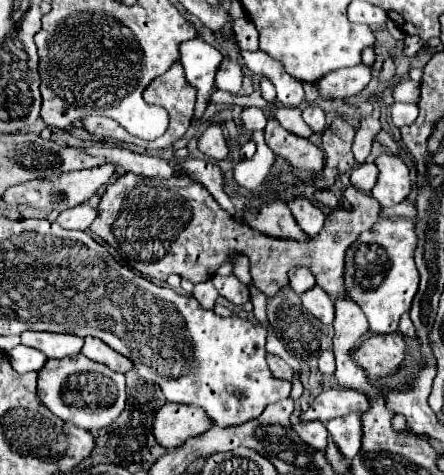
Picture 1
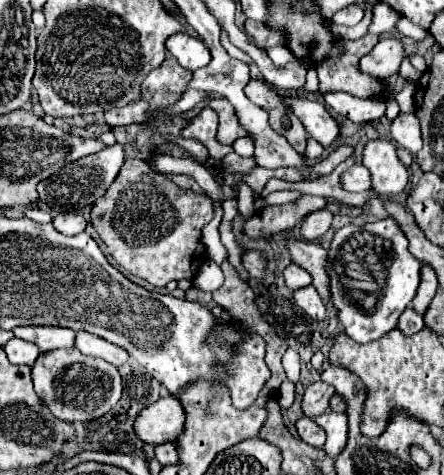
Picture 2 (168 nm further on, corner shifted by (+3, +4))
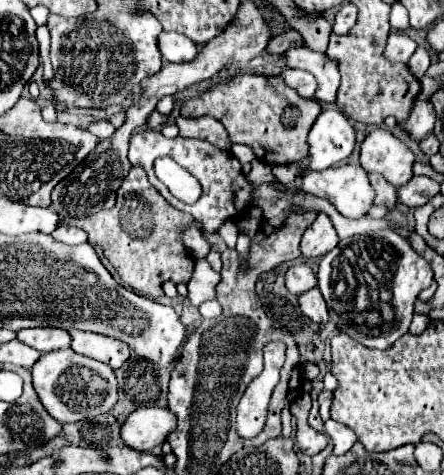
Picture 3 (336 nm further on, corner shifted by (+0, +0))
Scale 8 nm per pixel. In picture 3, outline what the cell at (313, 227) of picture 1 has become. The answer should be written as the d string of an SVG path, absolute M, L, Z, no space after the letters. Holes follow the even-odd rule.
M317 213L317 219L313 221L313 225L307 227L307 231L303 233L301 253L307 259L317 259L329 253L337 243L339 239L337 239L331 219L325 213Z

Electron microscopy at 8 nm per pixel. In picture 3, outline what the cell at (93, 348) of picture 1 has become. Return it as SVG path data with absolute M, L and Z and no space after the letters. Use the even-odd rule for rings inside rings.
M69 329L69 335L73 339L71 349L75 353L103 361L111 369L121 367L131 355L129 345L125 345L123 341L117 341L113 337L107 337L107 335L97 335L97 333L79 331L79 329Z

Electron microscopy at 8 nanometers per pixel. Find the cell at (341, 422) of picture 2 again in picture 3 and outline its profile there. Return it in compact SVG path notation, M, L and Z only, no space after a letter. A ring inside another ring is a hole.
M333 419L325 421L325 429L327 429L327 433L331 435L331 439L335 443L333 455L345 455L355 445L355 441L357 441L353 429L349 429L347 425L341 425L341 423L333 421Z

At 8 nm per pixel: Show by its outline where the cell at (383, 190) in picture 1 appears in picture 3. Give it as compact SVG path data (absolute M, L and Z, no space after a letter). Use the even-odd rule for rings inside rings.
M373 129L361 143L361 167L367 173L381 173L395 187L413 177L415 161L417 157L411 149L387 129Z

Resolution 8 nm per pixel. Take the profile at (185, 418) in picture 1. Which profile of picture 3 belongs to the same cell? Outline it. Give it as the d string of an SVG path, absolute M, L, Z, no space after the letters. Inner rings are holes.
M139 407L121 425L121 439L137 451L153 451L175 427L175 415L161 407Z

